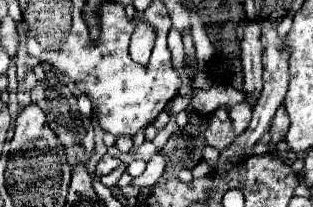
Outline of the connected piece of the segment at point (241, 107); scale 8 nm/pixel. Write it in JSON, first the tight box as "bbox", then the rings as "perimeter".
{"bbox":[230,101,252,135],"perimeter":[[[246,101],[230,107],[230,121],[232,121],[232,125],[234,125],[236,135],[240,135],[240,133],[248,127],[250,117],[252,117],[252,107],[246,105]]]}

